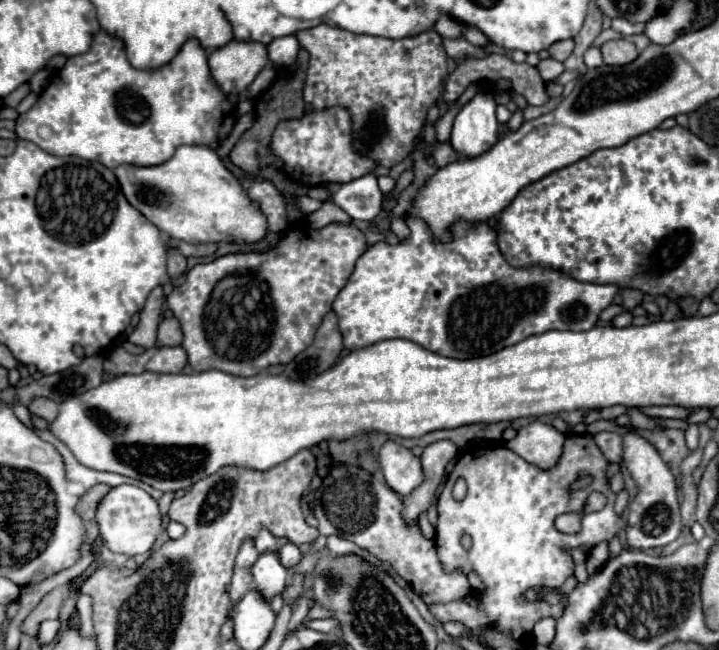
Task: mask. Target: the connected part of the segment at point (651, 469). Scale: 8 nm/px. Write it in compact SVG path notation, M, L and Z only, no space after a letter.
M638 433L622 435L624 439L624 459L622 463L630 471L632 479L638 485L640 501L632 501L628 505L630 511L630 527L628 527L628 545L636 549L654 549L672 543L682 529L680 523L680 503L678 503L678 487L672 471L662 461L660 453L652 443L648 443Z

